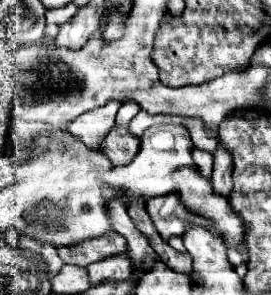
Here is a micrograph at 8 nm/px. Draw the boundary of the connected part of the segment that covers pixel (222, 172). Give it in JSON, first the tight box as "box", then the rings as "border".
{"box":[212,144,232,196],"border":[[[218,144],[216,152],[214,152],[214,172],[212,172],[212,184],[214,190],[228,196],[228,192],[232,190],[232,154]]]}

